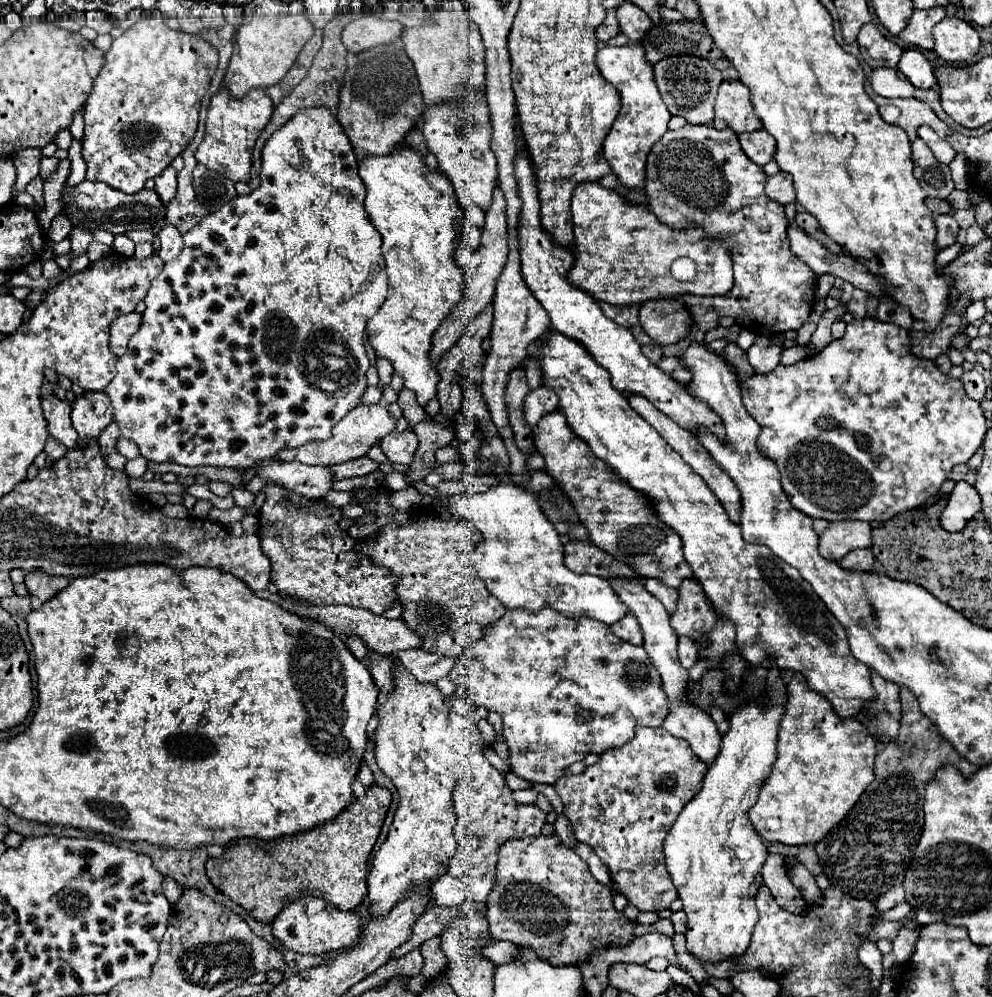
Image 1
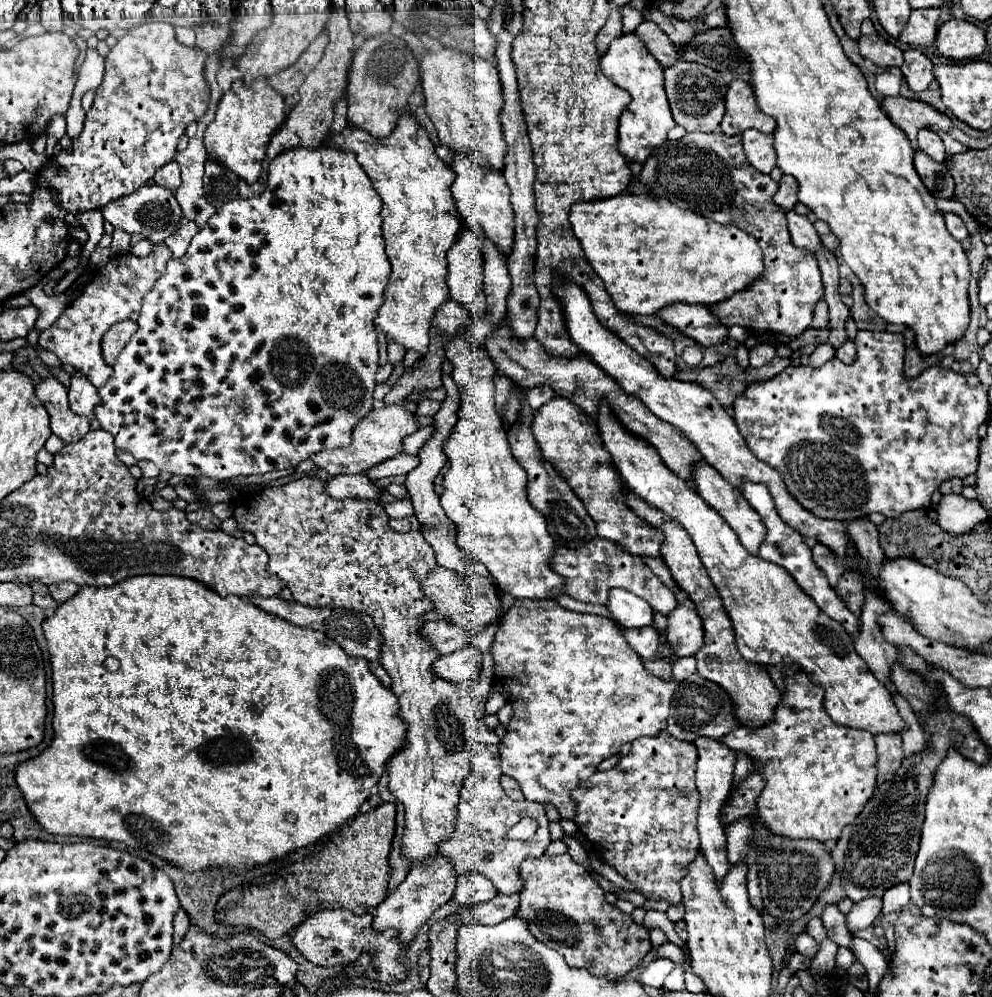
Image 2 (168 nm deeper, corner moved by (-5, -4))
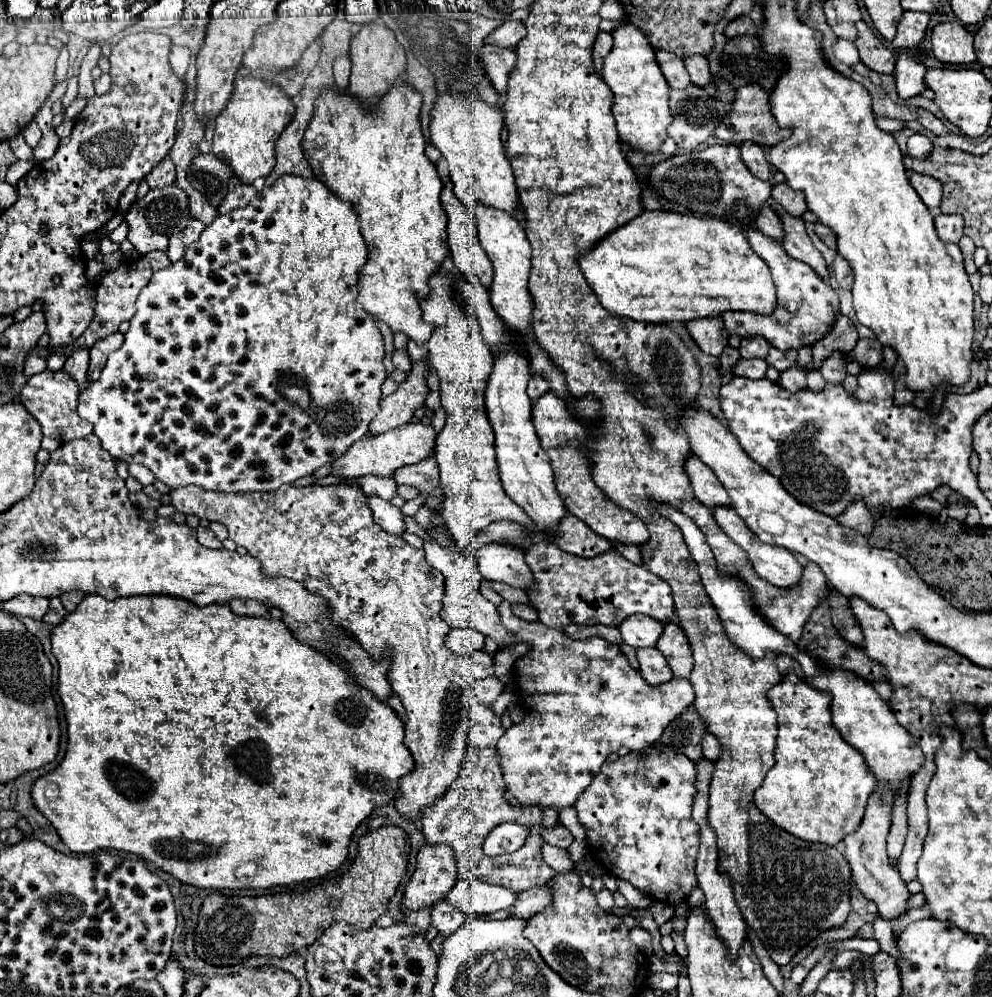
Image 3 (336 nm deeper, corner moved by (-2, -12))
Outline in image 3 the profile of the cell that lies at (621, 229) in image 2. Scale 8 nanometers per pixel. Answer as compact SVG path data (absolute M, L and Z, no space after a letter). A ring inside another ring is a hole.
M643 210L637 218L629 220L627 224L619 226L617 230L609 232L603 236L599 242L595 242L585 254L579 254L579 266L597 294L599 302L603 304L605 310L609 310L615 316L625 316L631 320L639 322L649 322L649 324L663 324L663 322L689 322L695 318L711 318L711 316L721 316L725 310L745 310L745 312L761 312L761 314L771 314L775 310L775 286L769 274L767 264L751 250L741 226L721 220L721 218L699 218L699 216L689 216L689 214L679 214L679 212L669 212L669 210Z

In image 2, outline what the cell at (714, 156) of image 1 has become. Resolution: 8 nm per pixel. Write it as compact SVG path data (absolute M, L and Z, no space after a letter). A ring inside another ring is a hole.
M690 132L684 138L676 142L664 142L660 148L652 152L652 156L646 160L640 182L644 182L654 196L664 196L670 202L674 202L680 208L692 210L696 214L702 214L706 218L712 218L720 224L734 224L744 232L750 232L764 254L764 266L766 274L762 280L756 280L750 288L734 294L732 298L710 306L710 310L718 316L718 320L724 326L742 326L748 332L774 332L774 334L786 334L790 338L800 336L804 330L812 324L812 314L816 308L816 302L824 296L824 286L818 270L818 262L814 254L808 250L798 250L790 242L790 232L786 226L786 216L780 206L774 204L772 196L778 190L778 182L774 182L770 176L754 170L744 156L742 150L742 136L726 136L726 134L704 134L704 132Z

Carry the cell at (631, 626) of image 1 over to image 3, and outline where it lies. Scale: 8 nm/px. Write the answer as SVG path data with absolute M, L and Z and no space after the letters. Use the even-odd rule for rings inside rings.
M655 646L653 648L637 648L637 660L639 660L641 676L649 684L657 686L657 684L663 684L673 678L673 672L667 666L667 660Z

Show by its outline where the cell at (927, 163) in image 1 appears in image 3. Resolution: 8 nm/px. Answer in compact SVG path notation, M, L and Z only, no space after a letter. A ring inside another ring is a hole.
M911 172L909 180L913 184L913 188L917 190L917 194L921 196L921 200L929 206L929 208L939 208L941 198L943 198L943 186L927 174L919 174L919 172Z

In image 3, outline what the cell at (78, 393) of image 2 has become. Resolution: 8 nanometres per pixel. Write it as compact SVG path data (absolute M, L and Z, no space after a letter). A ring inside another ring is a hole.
M75 350L75 354L71 354L71 358L67 358L67 362L65 362L63 372L79 384L79 392L83 392L91 386L87 368L89 368L89 352L87 350Z

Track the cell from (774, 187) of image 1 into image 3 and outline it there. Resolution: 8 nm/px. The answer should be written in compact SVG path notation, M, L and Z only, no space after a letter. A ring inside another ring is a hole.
M777 184L773 188L773 194L771 196L775 198L775 204L779 208L783 208L791 216L801 216L805 212L805 208L807 208L805 206L805 198L799 192L791 190L787 184Z

